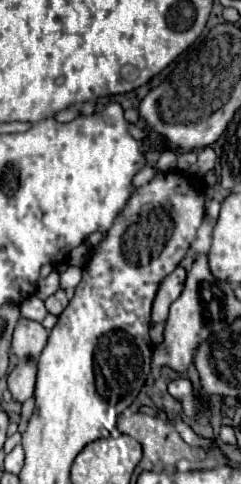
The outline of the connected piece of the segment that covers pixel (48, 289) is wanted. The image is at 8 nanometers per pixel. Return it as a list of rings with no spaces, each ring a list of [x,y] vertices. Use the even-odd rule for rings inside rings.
[[[52,270],[44,280],[40,280],[38,290],[36,290],[36,296],[38,296],[38,298],[48,298],[48,296],[52,296],[56,290],[58,290],[58,272]]]

